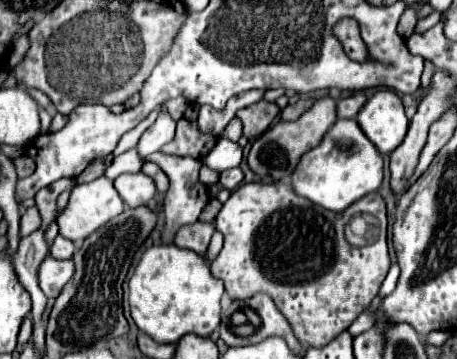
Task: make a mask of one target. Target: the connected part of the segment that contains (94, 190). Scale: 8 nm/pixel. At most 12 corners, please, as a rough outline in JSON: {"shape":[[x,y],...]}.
{"shape":[[100,176],[76,184],[58,216],[60,234],[86,240],[124,202]]}

